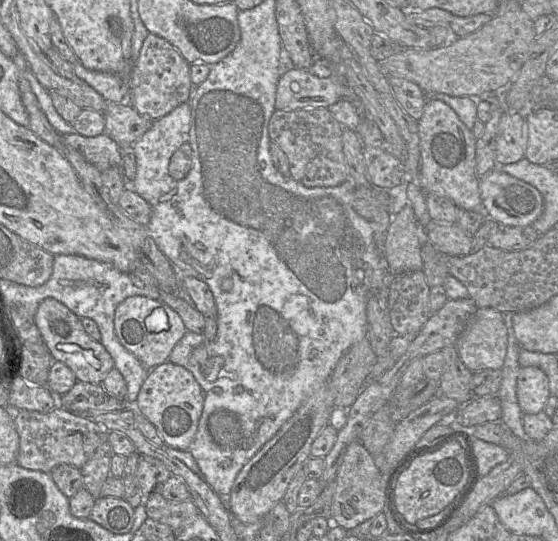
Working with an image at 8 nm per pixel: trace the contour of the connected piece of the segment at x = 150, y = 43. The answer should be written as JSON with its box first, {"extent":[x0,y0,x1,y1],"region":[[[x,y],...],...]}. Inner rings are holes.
{"extent":[127,33,194,121],"region":[[[149,33],[131,70],[127,102],[141,115],[153,121],[160,119],[190,100],[194,87],[190,78],[190,66],[167,40]]]}

